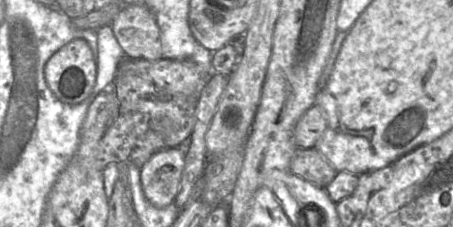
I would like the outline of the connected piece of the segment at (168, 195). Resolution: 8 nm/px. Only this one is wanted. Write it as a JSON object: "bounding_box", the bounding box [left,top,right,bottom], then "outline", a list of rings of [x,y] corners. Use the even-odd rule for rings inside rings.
{"bounding_box":[142,148,184,207],"outline":[[[169,148],[158,151],[142,166],[142,189],[155,207],[166,207],[174,202],[184,165],[184,149]]]}

